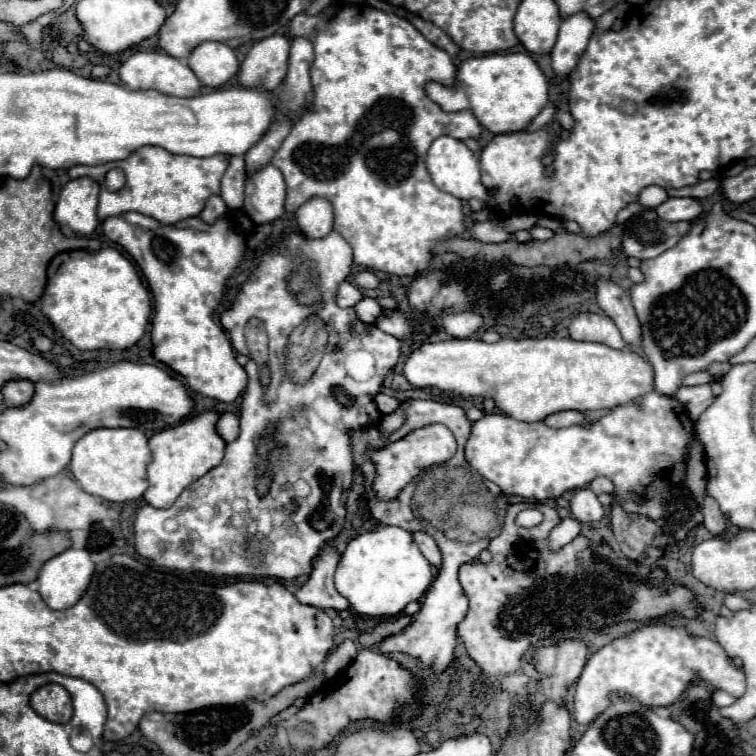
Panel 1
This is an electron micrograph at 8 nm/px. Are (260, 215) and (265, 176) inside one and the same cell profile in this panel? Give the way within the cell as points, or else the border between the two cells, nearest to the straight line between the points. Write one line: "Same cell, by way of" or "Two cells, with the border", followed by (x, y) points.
Same cell, by way of (263, 216)

